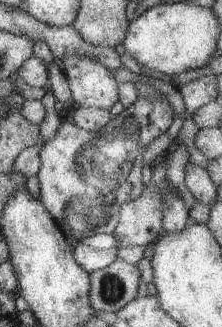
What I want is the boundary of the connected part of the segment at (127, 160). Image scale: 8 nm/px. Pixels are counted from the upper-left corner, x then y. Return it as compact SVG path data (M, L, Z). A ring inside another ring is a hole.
M160 94L159 98L151 101L137 98L134 104L129 108L124 108L120 114L98 131L87 132L71 122L62 122L59 125L57 132L40 148L40 169L37 177L40 188L39 199L51 213L65 236L73 241L81 242L87 236L114 232L120 219L122 204L138 199L143 191L141 170L145 148L168 130L176 116L167 97Z

